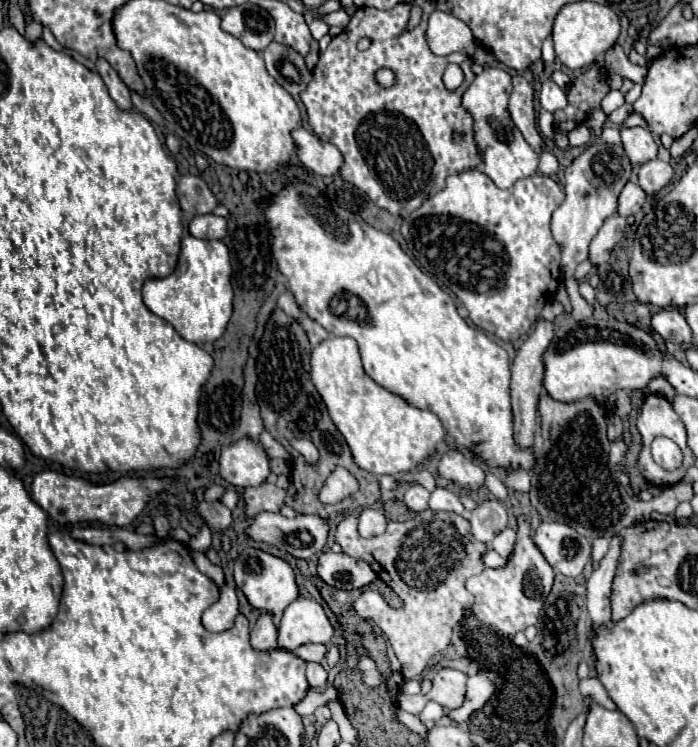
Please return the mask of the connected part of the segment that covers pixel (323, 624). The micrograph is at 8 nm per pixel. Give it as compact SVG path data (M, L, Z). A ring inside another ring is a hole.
M297 599L285 611L279 625L279 647L293 651L305 643L327 645L333 627L315 599Z

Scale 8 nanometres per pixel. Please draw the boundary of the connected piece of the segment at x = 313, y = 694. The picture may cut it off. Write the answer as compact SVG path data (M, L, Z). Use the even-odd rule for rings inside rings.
M327 687L327 691L323 691L323 693L317 693L315 689L309 689L309 693L303 697L303 701L295 707L297 709L297 713L301 715L301 717L307 717L307 715L313 715L313 711L319 707L319 705L323 705L323 703L327 703L329 699L337 699L339 695L333 691L333 687Z

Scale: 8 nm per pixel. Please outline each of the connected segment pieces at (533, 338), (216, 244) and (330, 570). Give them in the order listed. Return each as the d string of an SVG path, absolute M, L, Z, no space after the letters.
M539 321L535 331L527 337L527 341L519 347L517 357L511 365L511 407L513 407L513 437L515 445L521 449L531 449L535 445L535 435L539 433L539 397L543 389L543 361L541 355L547 349L553 337L553 325L549 321Z
M191 235L183 237L177 267L167 277L149 277L143 285L143 301L149 311L173 325L173 329L191 343L215 341L223 335L233 311L229 251L223 241L203 241Z
M327 551L319 557L317 575L327 585L337 589L347 589L347 591L361 589L365 585L371 585L377 579L369 563L361 559L353 559L345 553L333 553L333 551Z

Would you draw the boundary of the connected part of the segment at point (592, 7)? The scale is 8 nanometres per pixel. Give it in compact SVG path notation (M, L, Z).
M589 1L569 3L555 17L555 25L553 25L555 53L559 61L569 69L587 69L599 57L603 57L605 51L609 51L615 45L619 37L619 29L621 29L619 17L615 15L613 9L599 3L589 3Z

